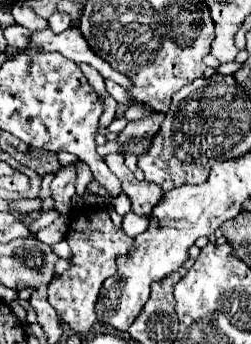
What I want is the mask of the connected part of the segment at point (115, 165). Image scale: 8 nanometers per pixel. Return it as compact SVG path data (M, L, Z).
M111 153L105 157L107 167L115 173L115 177L119 177L119 181L123 183L123 191L129 195L131 199L131 211L135 215L141 217L149 217L151 209L161 201L163 197L163 189L159 189L159 185L151 183L151 181L139 181L133 171L129 171L123 163L123 155L119 153Z

